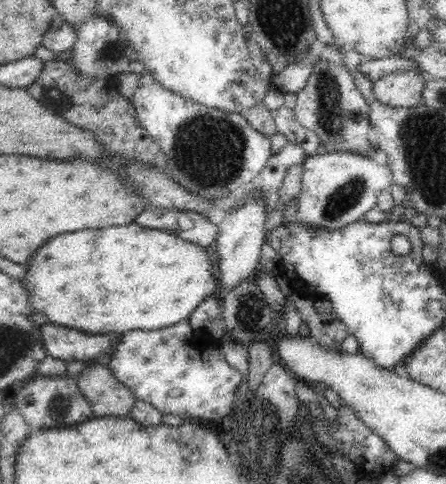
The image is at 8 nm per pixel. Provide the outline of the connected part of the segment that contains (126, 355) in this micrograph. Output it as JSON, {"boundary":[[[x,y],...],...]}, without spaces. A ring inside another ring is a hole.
{"boundary":[[[187,319],[158,330],[128,331],[119,336],[118,342],[109,351],[111,361],[106,366],[118,381],[133,392],[137,400],[150,403],[162,414],[179,415],[185,421],[196,421],[201,417],[219,421],[229,417],[239,396],[235,394],[235,391],[237,391],[243,375],[226,362],[224,354],[219,354],[217,346],[213,346],[211,332],[193,329]]]}

